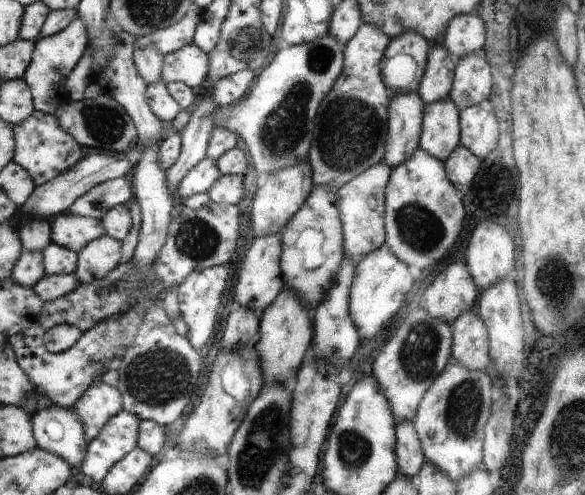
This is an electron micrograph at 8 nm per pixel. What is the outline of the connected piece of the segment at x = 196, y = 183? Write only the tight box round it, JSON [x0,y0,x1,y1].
[179,157,220,200]

